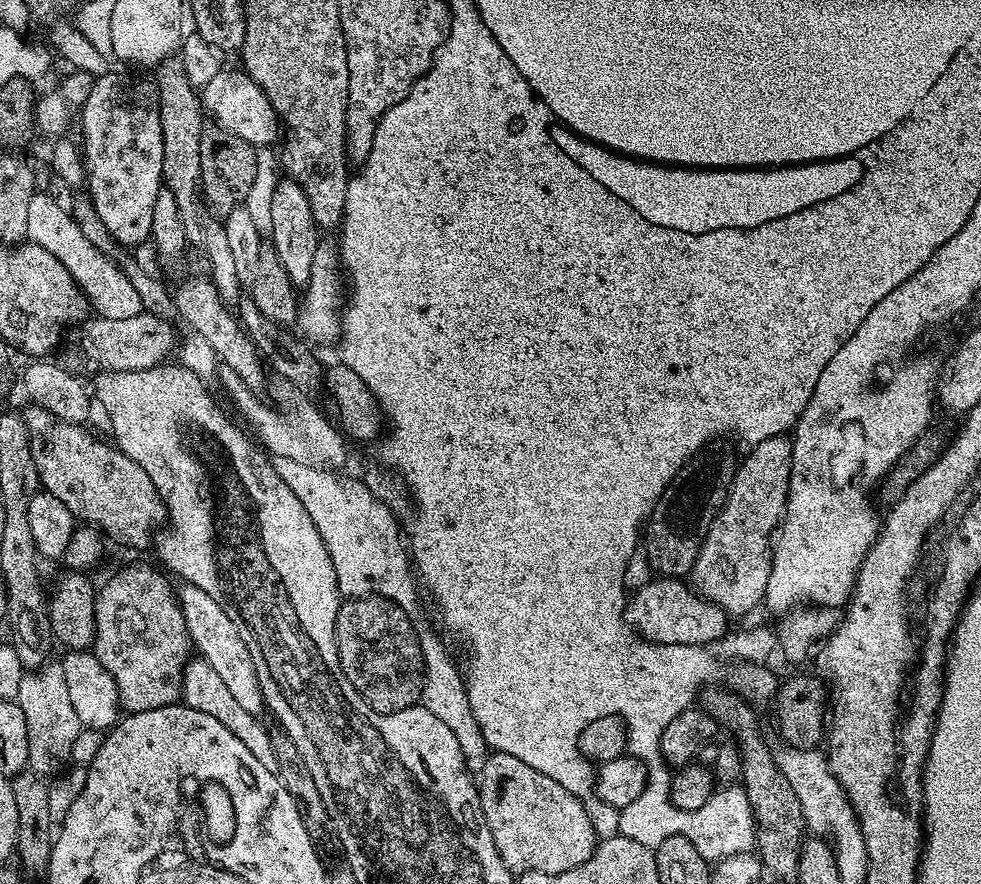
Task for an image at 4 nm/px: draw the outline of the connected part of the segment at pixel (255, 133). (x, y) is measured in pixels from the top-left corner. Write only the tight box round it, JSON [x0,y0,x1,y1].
[199,70,282,146]

